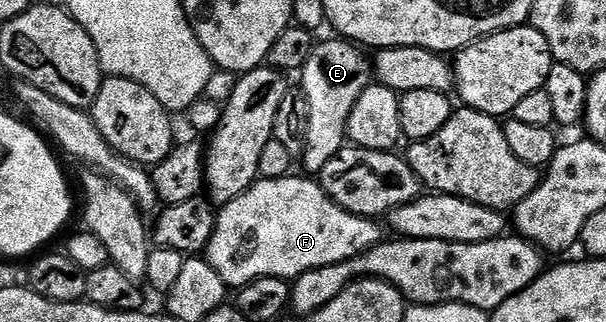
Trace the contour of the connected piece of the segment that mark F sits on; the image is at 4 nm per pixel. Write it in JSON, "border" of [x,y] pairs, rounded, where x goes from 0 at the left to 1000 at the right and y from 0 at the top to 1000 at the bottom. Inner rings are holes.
{"border":[[[475,540],[455,559],[422,556],[408,593],[360,649],[351,739],[342,767],[338,804],[351,826],[351,839],[358,839],[358,851],[365,851],[376,898],[403,894],[411,876],[432,857],[455,857],[480,876],[510,839],[569,814],[632,755],[634,699],[624,680],[601,677],[556,640],[556,627],[550,627],[550,615],[536,602],[525,556],[508,553],[500,540],[487,543]]]}

